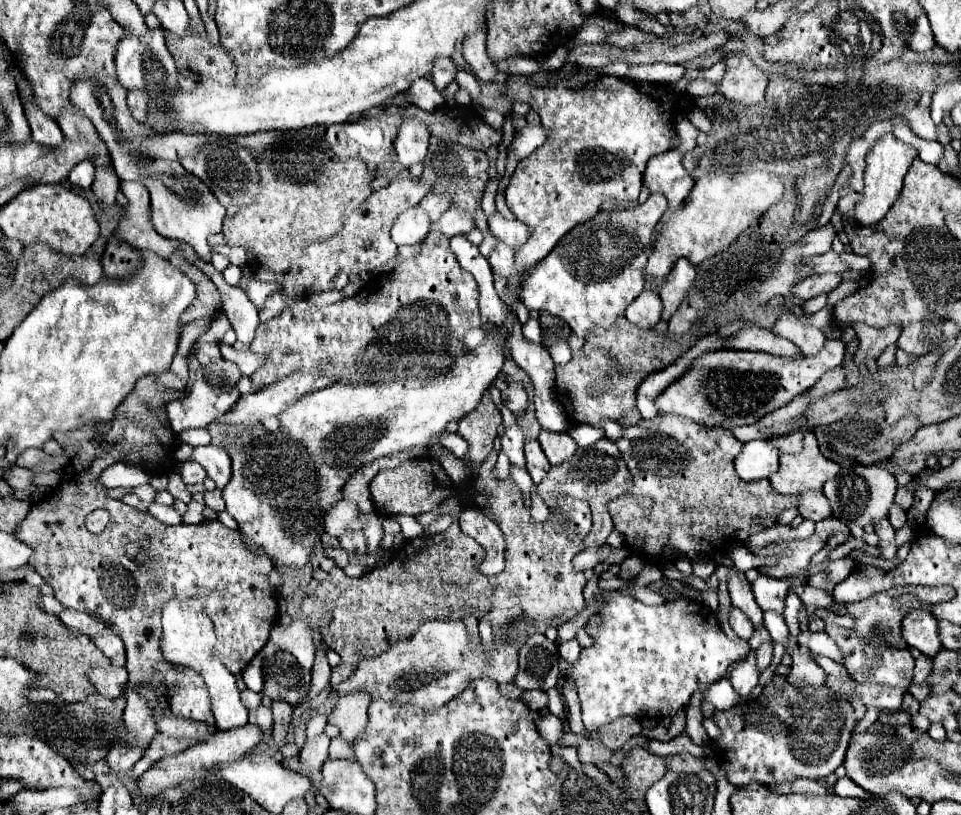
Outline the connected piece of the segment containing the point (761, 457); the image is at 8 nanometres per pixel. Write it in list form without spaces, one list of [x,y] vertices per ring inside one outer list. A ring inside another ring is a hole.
[[[751,440],[743,446],[735,460],[735,470],[741,480],[761,480],[775,474],[779,468],[779,452],[767,440]]]

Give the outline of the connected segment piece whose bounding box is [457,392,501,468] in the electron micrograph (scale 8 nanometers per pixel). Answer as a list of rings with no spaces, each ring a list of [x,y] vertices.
[[[489,392],[483,394],[479,406],[459,420],[457,434],[461,434],[469,442],[469,466],[477,468],[487,454],[493,450],[493,440],[497,436],[497,428],[501,426],[501,412],[493,404]]]

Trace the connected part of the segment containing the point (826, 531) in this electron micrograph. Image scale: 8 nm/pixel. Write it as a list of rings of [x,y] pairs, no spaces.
[[[827,518],[827,520],[821,520],[817,522],[815,526],[815,534],[823,540],[835,536],[835,534],[849,534],[849,526],[837,518]]]

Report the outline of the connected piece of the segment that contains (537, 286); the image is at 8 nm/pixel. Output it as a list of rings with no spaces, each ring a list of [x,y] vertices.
[[[651,194],[645,204],[633,210],[599,212],[593,220],[575,226],[557,242],[555,250],[551,250],[543,262],[537,262],[537,266],[523,276],[521,302],[529,310],[545,310],[563,318],[581,338],[597,326],[615,326],[629,302],[643,290],[647,248],[665,210],[667,198],[663,198],[663,194]]]

